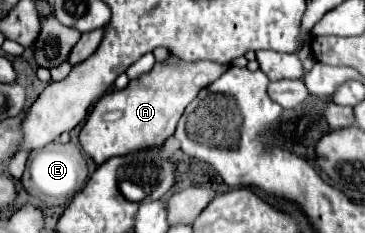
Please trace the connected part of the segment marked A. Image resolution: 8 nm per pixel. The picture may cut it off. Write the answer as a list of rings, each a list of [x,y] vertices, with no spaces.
[[[171,53],[169,59],[155,63],[155,67],[141,77],[143,87],[137,87],[137,81],[129,81],[125,89],[106,94],[95,104],[81,129],[83,151],[101,165],[109,157],[127,155],[141,147],[161,145],[169,135],[173,135],[185,107],[199,95],[201,89],[225,71],[225,65],[211,61],[185,61]]]

